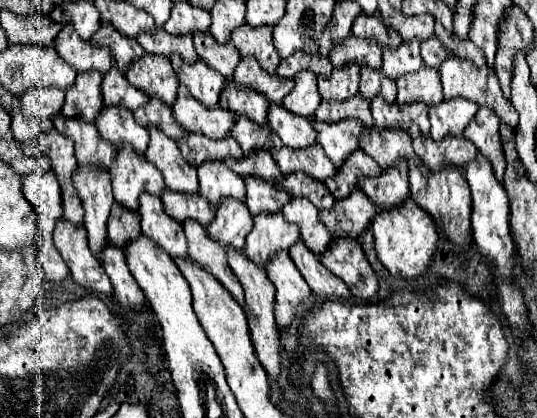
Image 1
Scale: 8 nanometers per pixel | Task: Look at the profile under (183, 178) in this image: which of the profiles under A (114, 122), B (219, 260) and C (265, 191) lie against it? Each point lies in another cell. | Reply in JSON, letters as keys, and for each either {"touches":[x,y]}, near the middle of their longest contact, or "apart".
{"A":{"touches":[148,140]},"B":"apart","C":"apart"}

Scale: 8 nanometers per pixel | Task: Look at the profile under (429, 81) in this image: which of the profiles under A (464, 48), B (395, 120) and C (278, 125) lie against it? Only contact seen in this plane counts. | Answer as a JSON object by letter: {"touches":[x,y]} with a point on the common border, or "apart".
{"A":"apart","B":{"touches":[412,101]},"C":"apart"}

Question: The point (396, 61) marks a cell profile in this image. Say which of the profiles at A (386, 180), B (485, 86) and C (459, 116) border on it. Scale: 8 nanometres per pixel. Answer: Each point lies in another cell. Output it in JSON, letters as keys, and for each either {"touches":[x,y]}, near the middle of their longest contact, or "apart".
{"A":"apart","B":"apart","C":"apart"}

